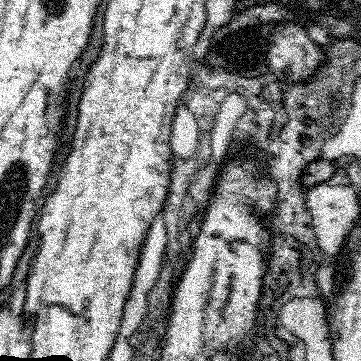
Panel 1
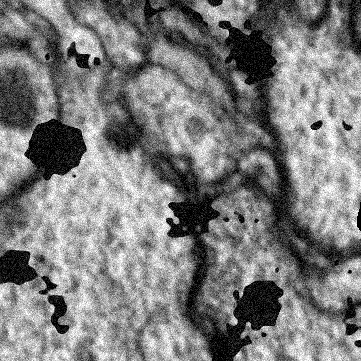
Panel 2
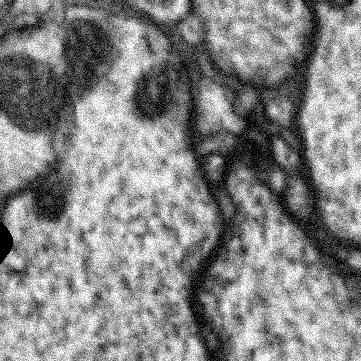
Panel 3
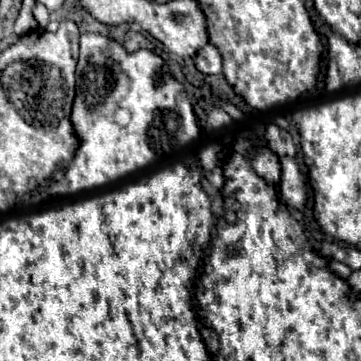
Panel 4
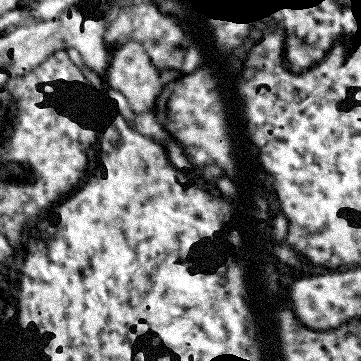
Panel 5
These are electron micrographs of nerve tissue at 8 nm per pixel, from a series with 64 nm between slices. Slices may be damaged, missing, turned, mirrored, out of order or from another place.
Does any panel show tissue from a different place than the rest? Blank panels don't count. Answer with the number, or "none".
1

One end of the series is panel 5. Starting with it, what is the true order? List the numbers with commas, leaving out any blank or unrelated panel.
5, 2, 4, 3

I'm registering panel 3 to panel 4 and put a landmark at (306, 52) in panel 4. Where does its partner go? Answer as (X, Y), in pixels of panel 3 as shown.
(292, 18)

